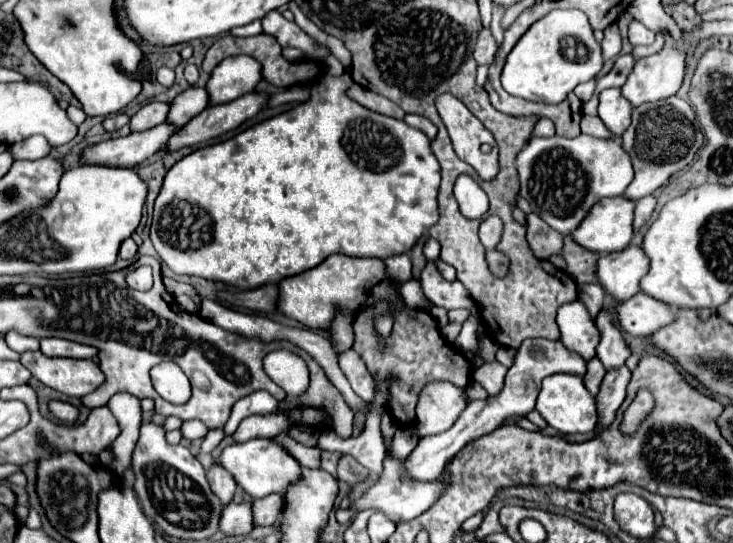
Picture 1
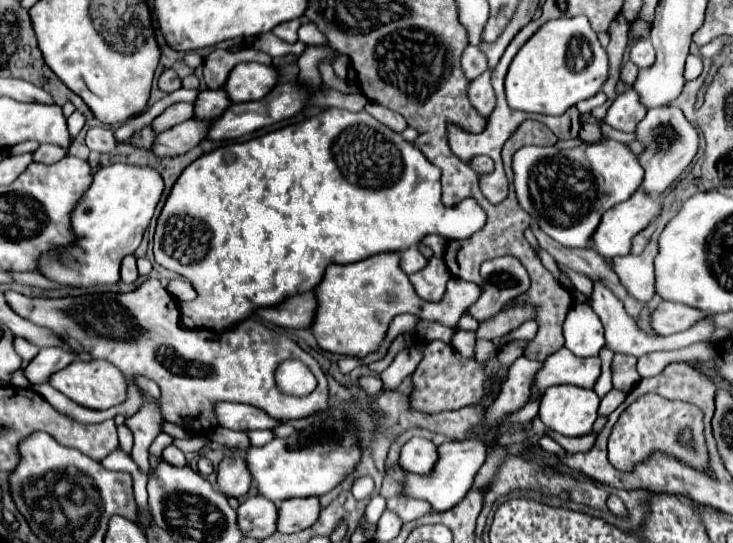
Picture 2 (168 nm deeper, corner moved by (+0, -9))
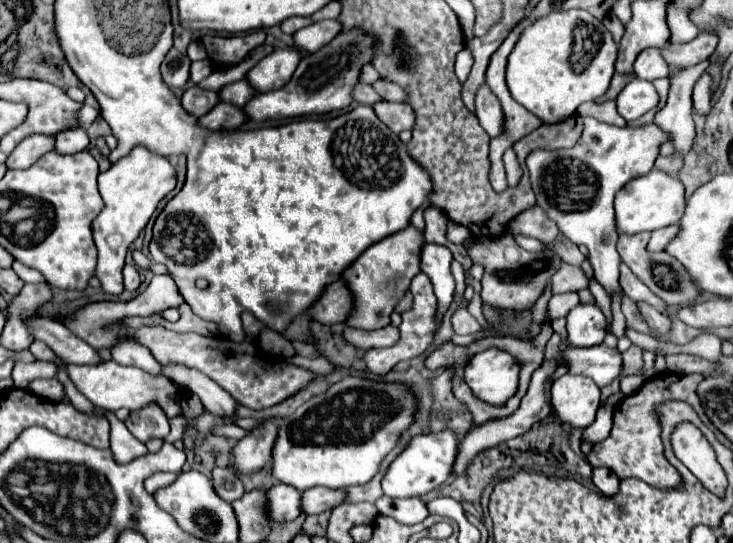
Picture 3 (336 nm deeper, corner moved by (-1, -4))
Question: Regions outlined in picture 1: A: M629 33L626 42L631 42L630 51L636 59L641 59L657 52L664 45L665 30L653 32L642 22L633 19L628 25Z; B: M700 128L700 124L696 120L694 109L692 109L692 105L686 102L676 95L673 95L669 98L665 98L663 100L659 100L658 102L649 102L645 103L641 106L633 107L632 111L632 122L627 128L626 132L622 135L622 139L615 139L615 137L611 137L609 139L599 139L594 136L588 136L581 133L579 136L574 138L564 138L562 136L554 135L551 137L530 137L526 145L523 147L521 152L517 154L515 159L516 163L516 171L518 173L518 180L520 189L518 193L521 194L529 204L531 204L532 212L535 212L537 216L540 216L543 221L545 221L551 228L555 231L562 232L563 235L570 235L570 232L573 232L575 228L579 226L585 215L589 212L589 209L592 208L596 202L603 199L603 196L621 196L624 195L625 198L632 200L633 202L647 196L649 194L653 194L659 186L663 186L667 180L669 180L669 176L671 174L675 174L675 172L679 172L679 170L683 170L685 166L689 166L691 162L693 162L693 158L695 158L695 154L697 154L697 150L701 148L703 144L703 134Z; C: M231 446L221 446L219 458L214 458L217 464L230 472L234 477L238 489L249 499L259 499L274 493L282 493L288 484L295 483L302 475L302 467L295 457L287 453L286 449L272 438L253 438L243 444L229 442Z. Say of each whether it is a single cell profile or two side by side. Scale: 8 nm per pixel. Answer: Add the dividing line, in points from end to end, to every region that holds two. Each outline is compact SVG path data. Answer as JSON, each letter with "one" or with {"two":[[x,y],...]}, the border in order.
{"A":{"two":[[656,33],[650,43],[637,44],[631,47]]},"B":{"two":[[622,139],[621,147],[629,156],[633,170],[633,177],[624,189],[624,194]]},"C":"one"}

